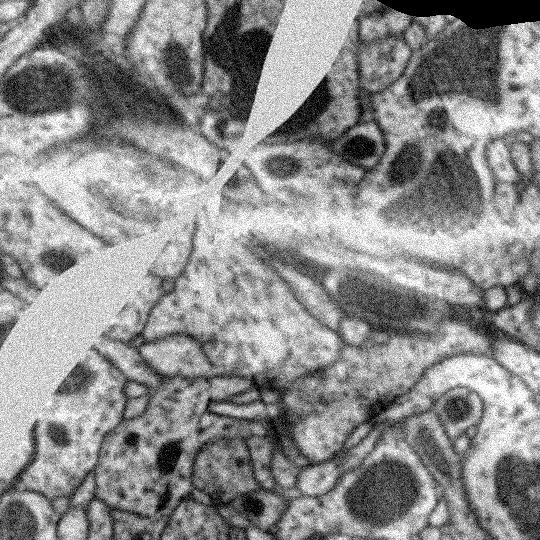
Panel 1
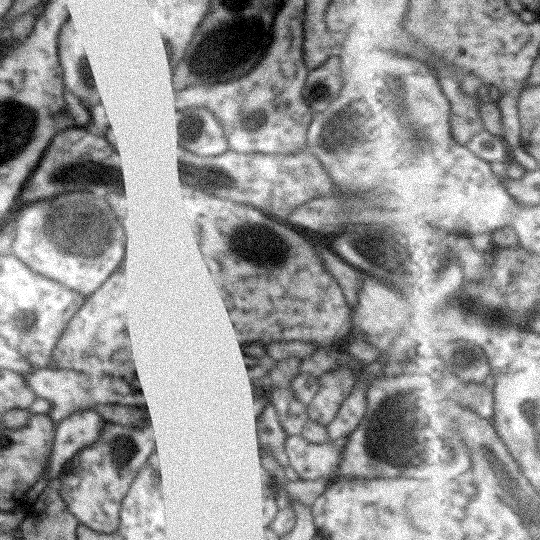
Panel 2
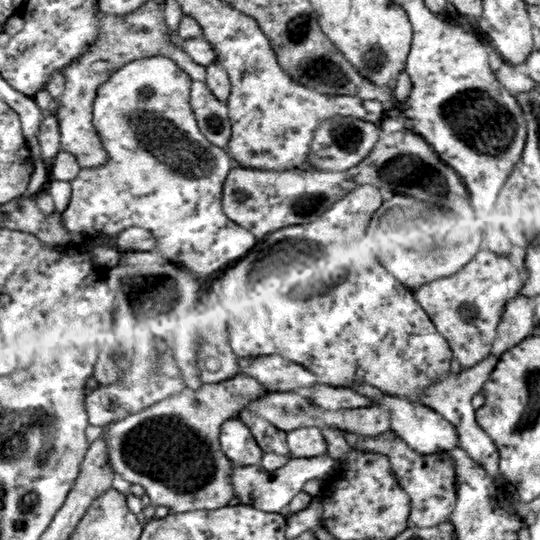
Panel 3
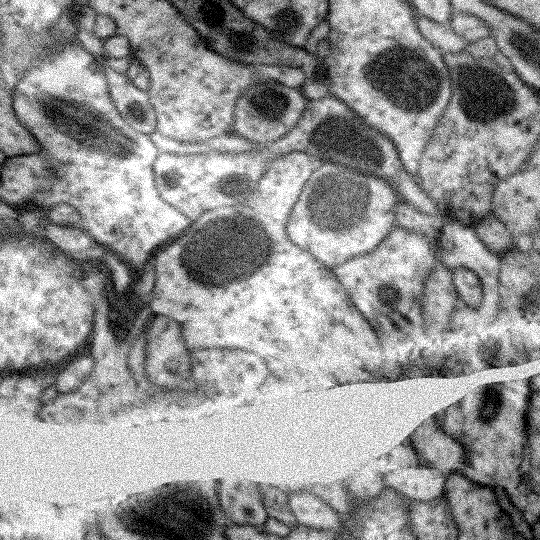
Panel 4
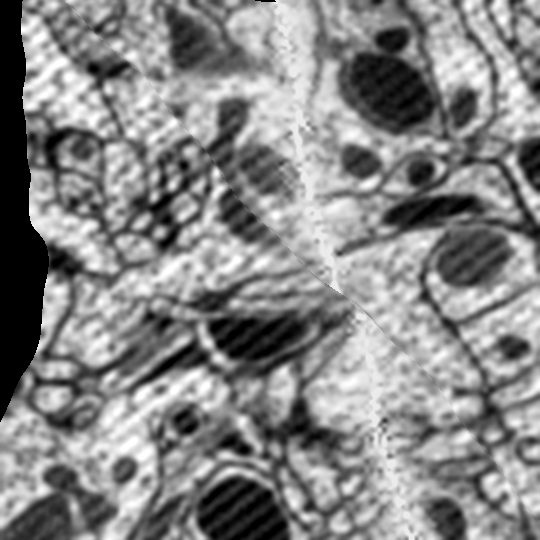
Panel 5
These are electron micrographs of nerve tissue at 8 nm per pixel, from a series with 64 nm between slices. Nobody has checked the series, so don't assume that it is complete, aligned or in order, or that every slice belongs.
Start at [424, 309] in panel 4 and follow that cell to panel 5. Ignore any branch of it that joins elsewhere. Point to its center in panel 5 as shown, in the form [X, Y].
[533, 384]

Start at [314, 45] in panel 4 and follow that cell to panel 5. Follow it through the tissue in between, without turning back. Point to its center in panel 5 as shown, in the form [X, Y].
[388, 74]

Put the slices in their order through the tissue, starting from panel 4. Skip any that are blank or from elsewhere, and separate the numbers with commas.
4, 3, 2, 5, 1

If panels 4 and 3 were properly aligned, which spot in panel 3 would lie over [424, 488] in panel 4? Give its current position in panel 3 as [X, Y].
[420, 446]

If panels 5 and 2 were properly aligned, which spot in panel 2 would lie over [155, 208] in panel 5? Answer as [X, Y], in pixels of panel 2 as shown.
[510, 145]

